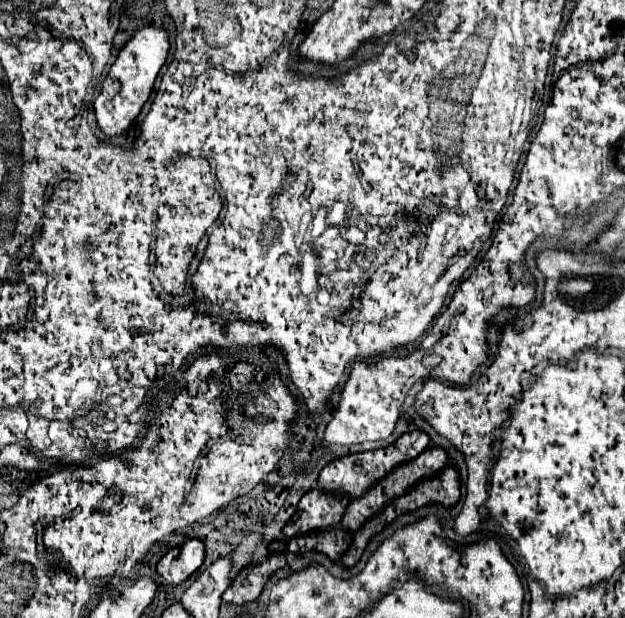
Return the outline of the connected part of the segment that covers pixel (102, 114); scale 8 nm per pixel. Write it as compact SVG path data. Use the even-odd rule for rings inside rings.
M143 27L139 29L119 51L115 63L111 65L111 71L103 83L103 89L99 97L95 99L95 117L101 133L105 137L117 137L131 129L137 115L141 113L143 103L149 99L153 91L153 83L167 59L169 41L167 33L163 29L155 27Z

